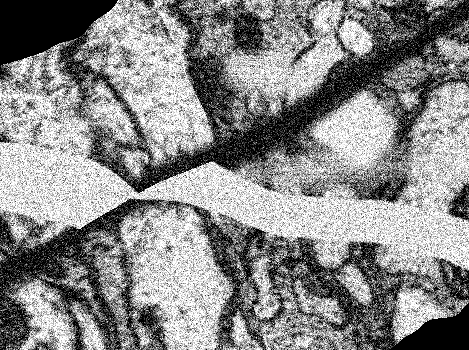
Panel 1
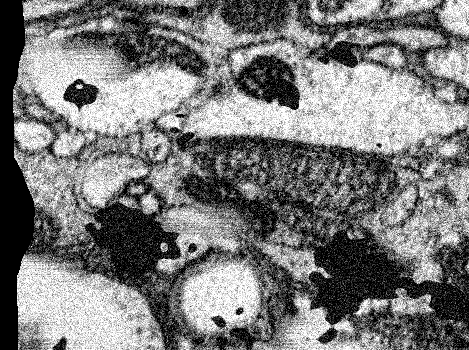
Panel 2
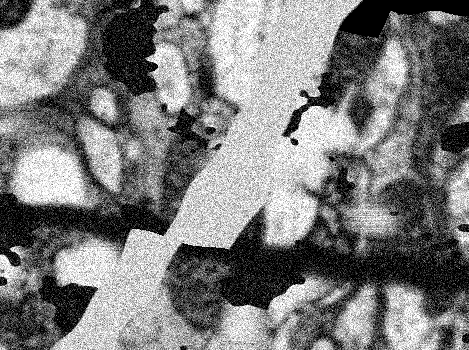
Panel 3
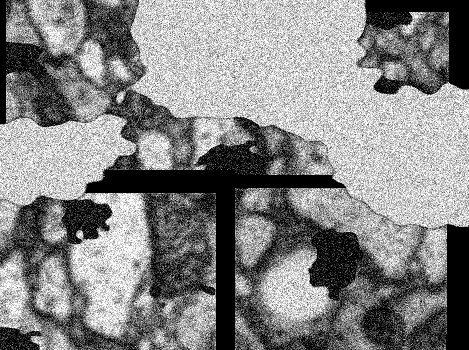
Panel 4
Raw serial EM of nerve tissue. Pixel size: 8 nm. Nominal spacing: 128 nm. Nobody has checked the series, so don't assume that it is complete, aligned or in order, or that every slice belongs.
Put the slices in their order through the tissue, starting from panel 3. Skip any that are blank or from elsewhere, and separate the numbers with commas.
3, 2, 4, 1

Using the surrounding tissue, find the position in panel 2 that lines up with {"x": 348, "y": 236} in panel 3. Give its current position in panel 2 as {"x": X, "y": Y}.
{"x": 259, "y": 62}

